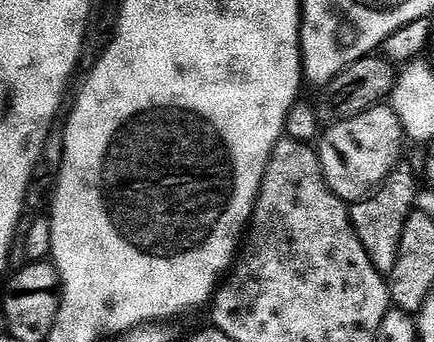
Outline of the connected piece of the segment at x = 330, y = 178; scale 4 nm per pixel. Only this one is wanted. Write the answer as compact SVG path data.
M379 103L373 109L366 109L354 117L348 117L333 122L330 129L322 137L322 142L317 142L318 162L322 165L322 180L337 197L341 197L347 203L353 203L378 188L386 176L399 164L398 152L402 149L404 134L398 117L394 114L393 108Z

